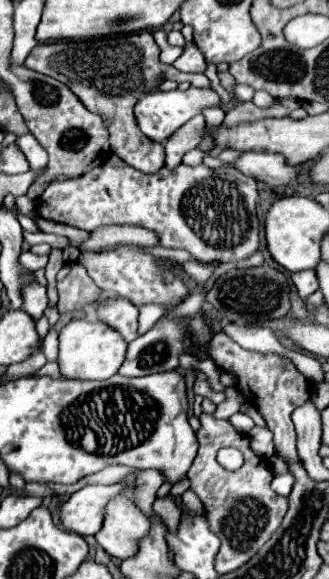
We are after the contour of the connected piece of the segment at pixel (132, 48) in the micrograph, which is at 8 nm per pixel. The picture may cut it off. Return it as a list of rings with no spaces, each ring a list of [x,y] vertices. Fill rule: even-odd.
[[[144,30],[128,36],[106,36],[100,40],[56,40],[56,44],[36,44],[36,48],[28,54],[24,66],[60,80],[80,98],[88,110],[100,114],[102,118],[104,112],[114,112],[104,118],[110,132],[112,152],[132,168],[154,174],[164,166],[164,146],[140,132],[134,116],[136,102],[164,80],[190,82],[198,88],[210,88],[210,80],[204,74],[180,72],[174,66],[162,64],[158,56],[160,48],[154,42],[152,32]]]

